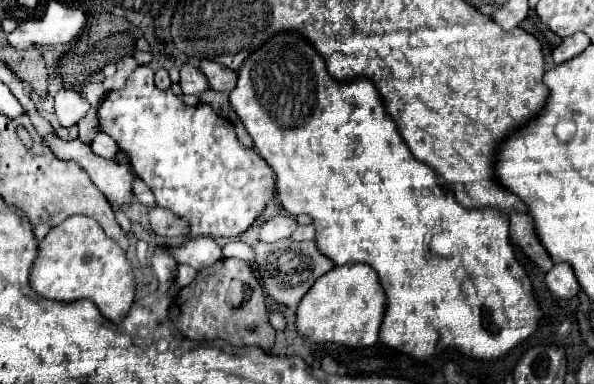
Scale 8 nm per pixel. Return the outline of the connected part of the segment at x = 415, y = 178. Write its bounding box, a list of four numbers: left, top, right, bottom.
[231,32,541,360]

